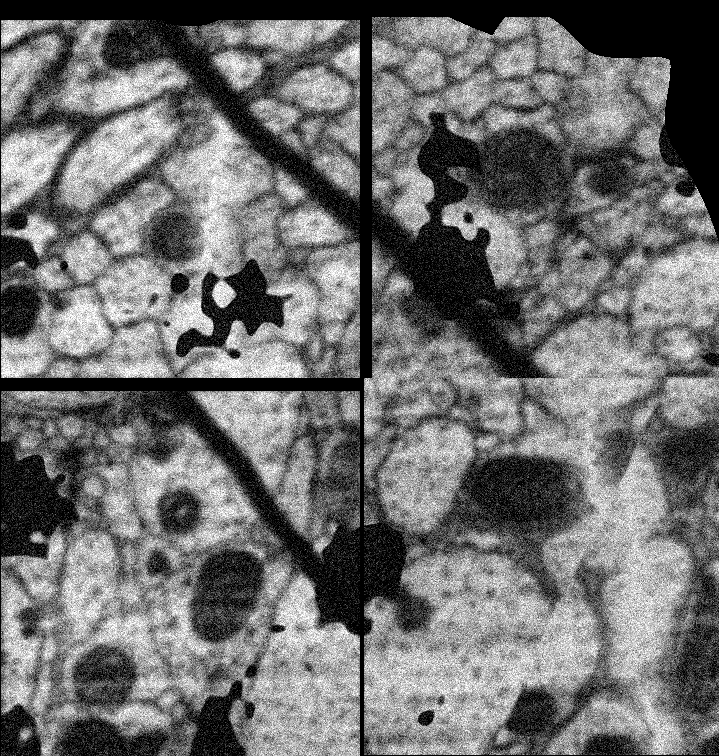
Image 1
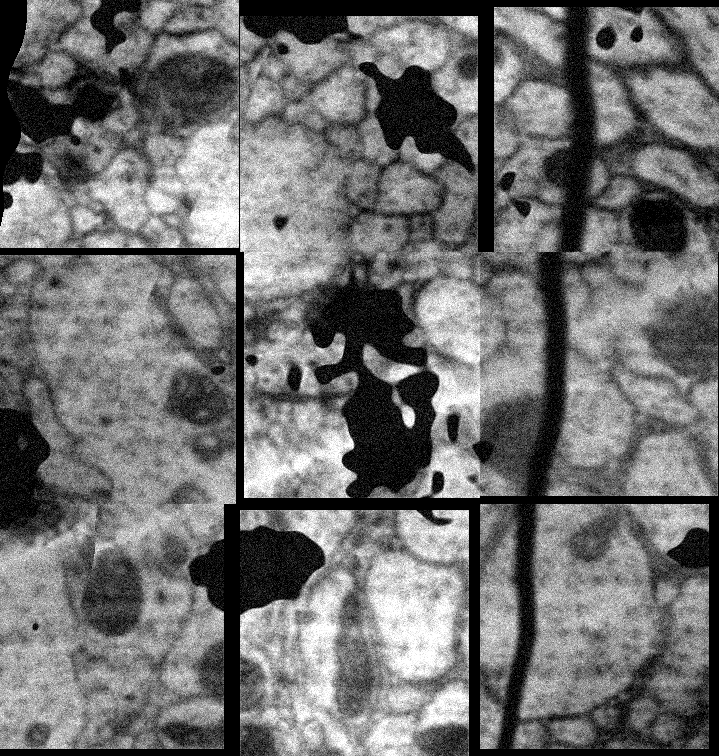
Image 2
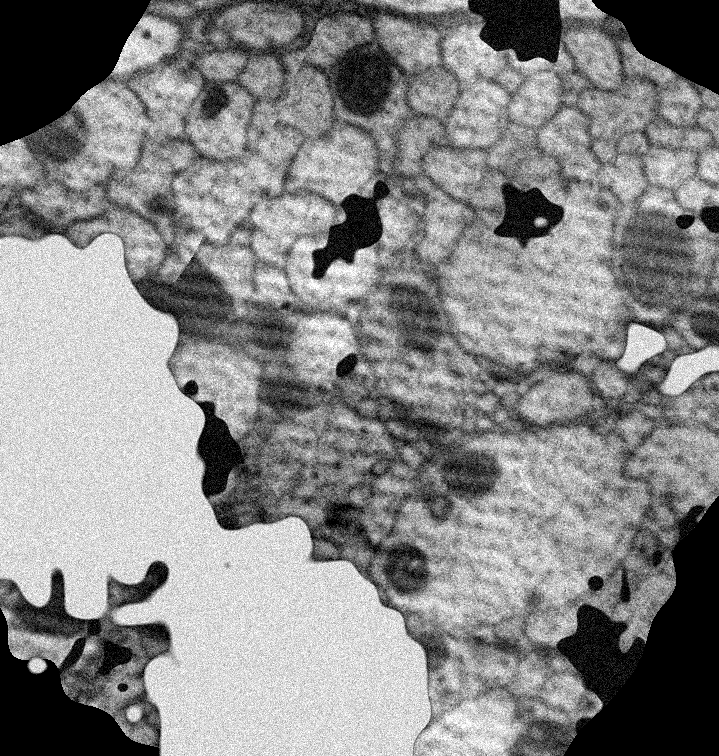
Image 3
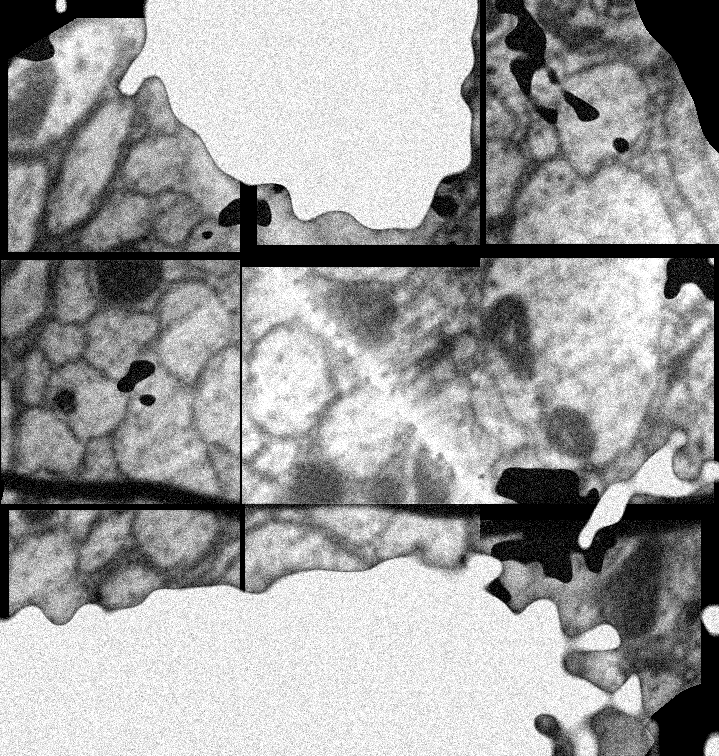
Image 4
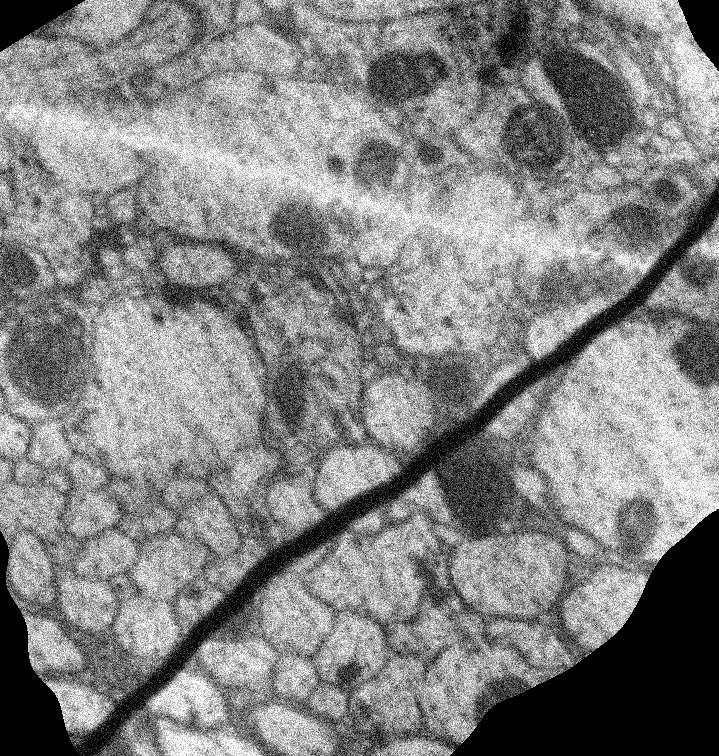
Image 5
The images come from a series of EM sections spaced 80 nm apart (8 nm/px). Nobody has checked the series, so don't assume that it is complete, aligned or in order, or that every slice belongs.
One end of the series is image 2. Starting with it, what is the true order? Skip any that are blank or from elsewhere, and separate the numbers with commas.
2, 1, 5, 3, 4

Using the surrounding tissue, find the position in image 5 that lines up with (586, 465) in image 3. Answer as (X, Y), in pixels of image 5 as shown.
(192, 188)

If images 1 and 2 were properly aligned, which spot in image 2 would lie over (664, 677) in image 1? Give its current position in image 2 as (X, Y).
(385, 686)

